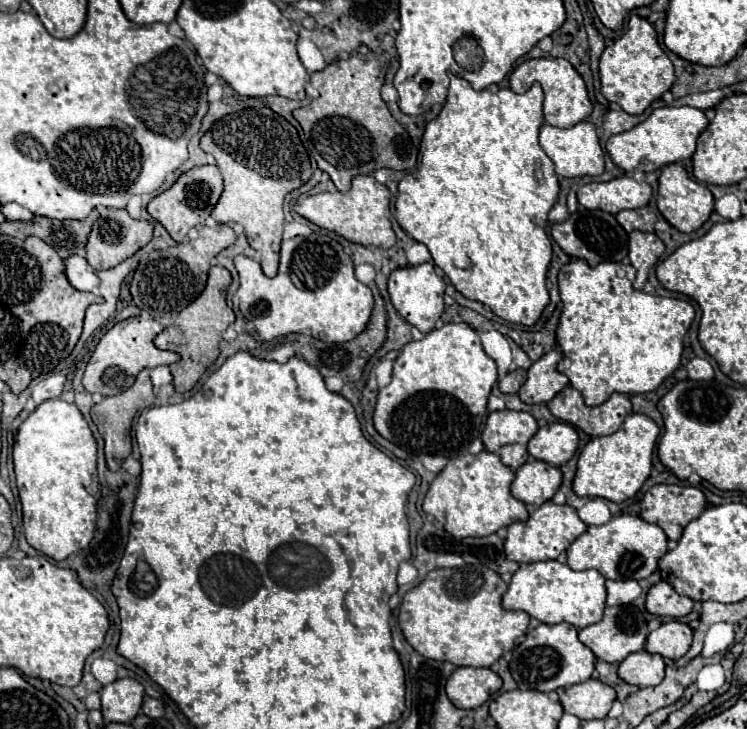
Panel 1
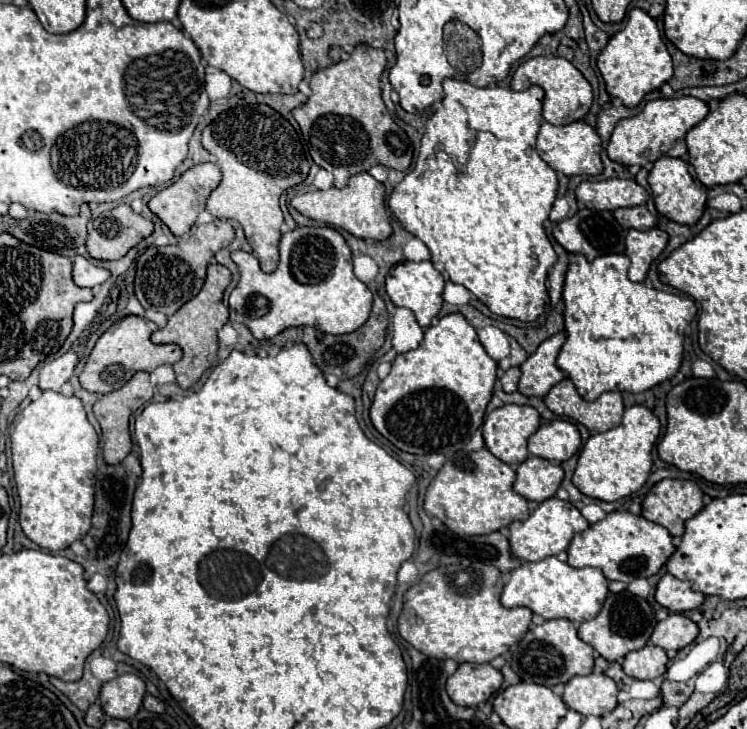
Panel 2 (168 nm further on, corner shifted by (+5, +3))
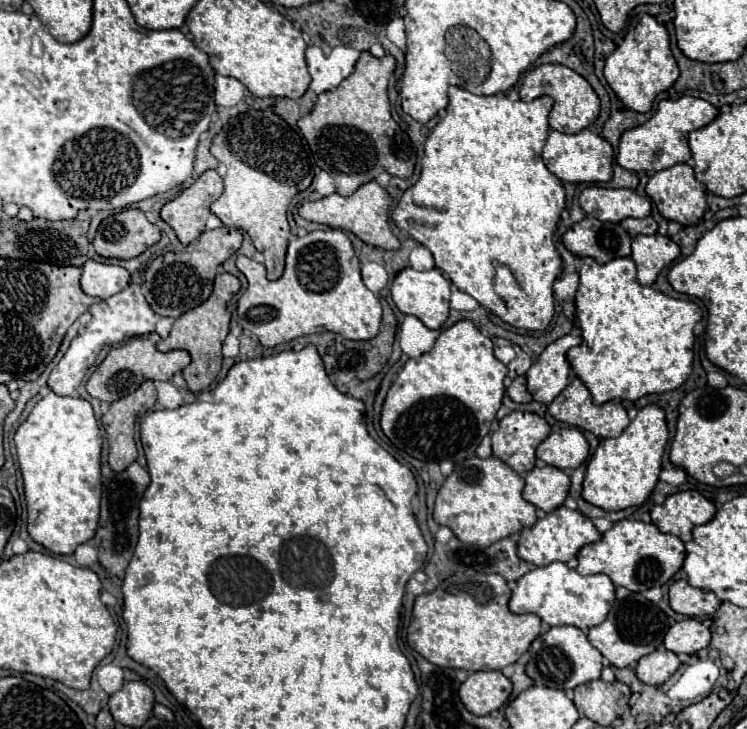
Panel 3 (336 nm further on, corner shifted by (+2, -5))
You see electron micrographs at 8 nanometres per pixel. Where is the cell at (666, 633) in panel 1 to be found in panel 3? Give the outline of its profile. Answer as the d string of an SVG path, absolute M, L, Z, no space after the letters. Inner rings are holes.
M696 618L676 622L664 638L664 648L676 654L696 654L708 644L710 644L710 630Z

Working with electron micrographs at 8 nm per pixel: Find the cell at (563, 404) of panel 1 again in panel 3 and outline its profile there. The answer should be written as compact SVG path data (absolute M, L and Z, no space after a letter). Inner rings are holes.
M574 378L574 380L552 400L552 404L548 406L548 412L550 412L556 420L562 420L562 422L566 422L566 424L570 424L570 426L578 426L578 428L582 428L582 430L588 430L588 432L592 432L592 434L598 436L598 438L616 438L616 436L620 436L622 430L630 424L630 418L628 418L628 414L626 414L626 410L624 410L624 406L622 406L620 402L606 402L606 404L596 406L596 404L592 402L592 398L590 398L588 388L586 388L578 378Z

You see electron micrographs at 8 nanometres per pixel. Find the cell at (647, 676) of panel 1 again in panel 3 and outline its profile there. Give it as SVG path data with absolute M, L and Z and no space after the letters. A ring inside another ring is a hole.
M660 646L652 654L646 654L644 658L638 660L636 676L644 684L658 686L664 684L678 670L678 666L680 666L680 658L674 652Z

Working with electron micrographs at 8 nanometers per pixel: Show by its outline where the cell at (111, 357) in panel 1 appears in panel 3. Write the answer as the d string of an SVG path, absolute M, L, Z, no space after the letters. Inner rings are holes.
M156 333L132 338L128 342L122 342L120 346L114 346L110 354L104 358L104 362L96 368L96 372L86 382L86 390L90 396L106 402L114 402L130 392L134 392L142 380L170 380L176 372L182 372L190 364L190 354L186 350L172 350L172 352L160 352L156 348L161 337Z

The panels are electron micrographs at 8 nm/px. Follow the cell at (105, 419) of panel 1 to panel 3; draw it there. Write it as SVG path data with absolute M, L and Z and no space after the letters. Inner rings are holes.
M152 380L142 382L142 386L126 398L120 398L102 416L102 424L110 442L110 468L114 472L126 470L136 458L138 448L134 440L134 422L138 410L150 410L156 402L156 386Z

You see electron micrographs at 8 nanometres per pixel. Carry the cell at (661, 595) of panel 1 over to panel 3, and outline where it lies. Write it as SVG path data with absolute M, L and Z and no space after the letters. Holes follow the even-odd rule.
M676 580L670 586L670 606L678 614L684 616L702 616L702 614L712 614L718 610L720 600L714 592L706 592L702 588L690 586L686 580Z

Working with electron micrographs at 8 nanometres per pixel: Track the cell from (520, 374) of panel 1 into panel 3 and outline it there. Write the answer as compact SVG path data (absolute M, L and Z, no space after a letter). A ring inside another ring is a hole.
M518 376L512 380L510 388L508 388L508 396L514 400L514 402L530 402L532 396L528 394L526 390L526 378L524 376Z

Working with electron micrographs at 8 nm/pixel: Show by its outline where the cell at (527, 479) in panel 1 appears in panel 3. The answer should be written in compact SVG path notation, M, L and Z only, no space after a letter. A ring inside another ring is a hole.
M544 466L544 468L532 468L528 472L522 496L536 508L552 512L564 504L568 490L570 490L570 476L560 468Z

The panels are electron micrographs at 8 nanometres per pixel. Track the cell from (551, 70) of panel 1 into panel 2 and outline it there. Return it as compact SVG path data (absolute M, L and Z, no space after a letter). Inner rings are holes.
M537 56L529 58L519 68L513 72L511 78L511 88L513 90L527 90L529 86L541 86L545 90L545 100L543 100L543 118L555 126L571 124L575 120L581 120L593 102L593 92L589 82L583 78L583 74L565 58L559 56Z

